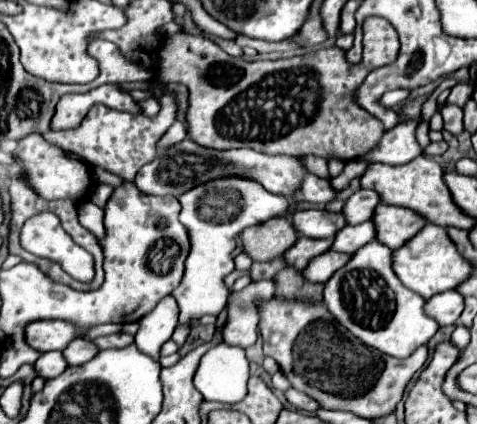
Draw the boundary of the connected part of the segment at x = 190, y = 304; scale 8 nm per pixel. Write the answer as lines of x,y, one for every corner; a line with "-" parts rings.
226,177
190,189
180,197
180,205
180,223
190,235
192,249
186,259
184,279
172,291
172,297
178,301
180,307
178,323
190,325
192,319
200,319
202,315
220,315
220,311
226,307
232,291
224,285
224,277
234,271
232,251
238,245
240,233
246,227
284,215
288,211
288,201
284,197
268,193
256,181

